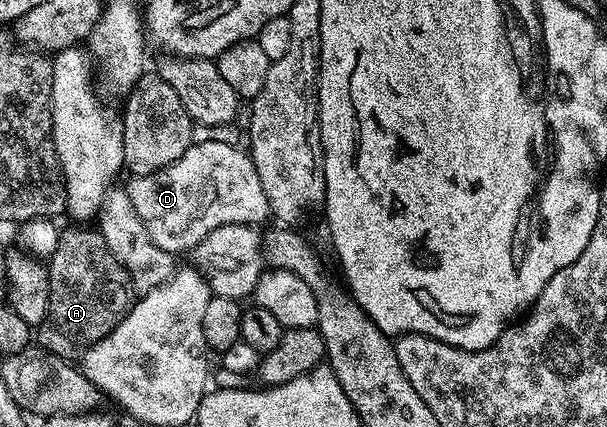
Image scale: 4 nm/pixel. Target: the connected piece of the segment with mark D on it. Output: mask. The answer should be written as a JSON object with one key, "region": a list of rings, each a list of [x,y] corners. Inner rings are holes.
{"region":[[[197,139],[178,158],[178,162],[170,162],[162,170],[145,176],[132,176],[126,187],[130,200],[134,202],[134,210],[138,210],[138,218],[148,226],[148,233],[162,250],[173,254],[191,253],[193,248],[202,242],[208,234],[218,230],[223,224],[263,225],[264,219],[269,219],[268,199],[266,190],[262,190],[262,182],[258,182],[258,170],[254,170],[251,155],[243,147],[235,148],[224,140]]]}

